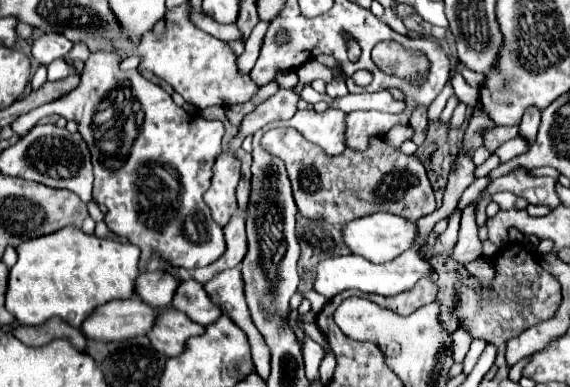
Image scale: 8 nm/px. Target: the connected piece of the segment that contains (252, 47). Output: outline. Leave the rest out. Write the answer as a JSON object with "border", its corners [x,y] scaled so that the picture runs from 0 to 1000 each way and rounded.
{"border":[[[456,52],[449,62],[449,72],[442,78],[442,88],[435,93],[435,103],[428,114],[428,134],[418,145],[418,181],[425,181],[425,191],[435,191],[446,176],[446,160],[453,155],[460,98],[463,98],[467,72],[470,72],[470,57],[460,57]]]}

